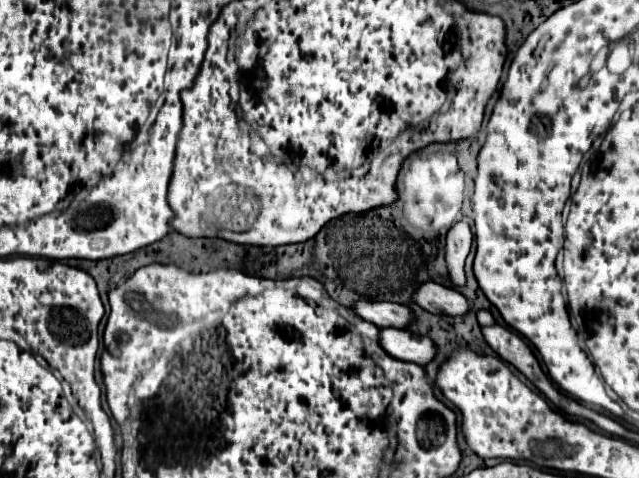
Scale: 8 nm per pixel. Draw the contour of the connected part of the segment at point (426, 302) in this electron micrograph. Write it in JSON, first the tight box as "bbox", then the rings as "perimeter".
{"bbox":[413,281,469,315],"perimeter":[[[427,281],[421,283],[413,291],[413,301],[431,313],[445,313],[445,315],[465,315],[469,309],[467,299],[451,287],[443,287],[439,283]]]}

